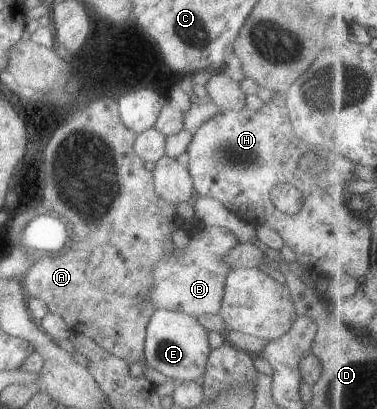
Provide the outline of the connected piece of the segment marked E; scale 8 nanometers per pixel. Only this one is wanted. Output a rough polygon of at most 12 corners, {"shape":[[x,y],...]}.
{"shape":[[154,311],[146,365],[178,383],[201,380],[211,351],[199,318]]}

